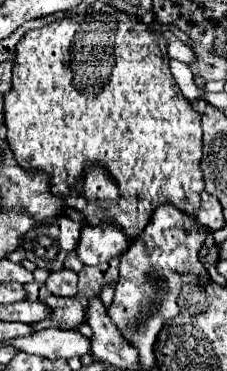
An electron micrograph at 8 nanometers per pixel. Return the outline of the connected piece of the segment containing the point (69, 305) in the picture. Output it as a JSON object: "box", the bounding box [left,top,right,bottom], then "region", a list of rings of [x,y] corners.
{"box":[31,296,85,330],"region":[[[49,296],[43,302],[51,308],[51,314],[49,314],[49,318],[45,318],[41,322],[31,324],[33,330],[43,330],[43,328],[71,330],[71,328],[77,328],[81,324],[81,320],[85,318],[85,306],[79,298]]]}

